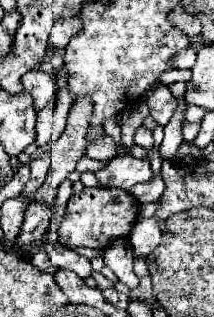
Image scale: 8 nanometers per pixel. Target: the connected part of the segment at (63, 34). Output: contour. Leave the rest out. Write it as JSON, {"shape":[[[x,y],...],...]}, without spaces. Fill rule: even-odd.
{"shape":[[[69,17],[69,19],[61,19],[53,25],[51,29],[51,43],[57,49],[65,49],[67,43],[71,41],[71,37],[75,37],[79,31],[83,29],[81,19],[79,17]]]}

